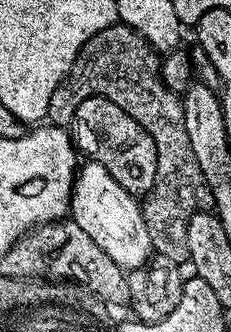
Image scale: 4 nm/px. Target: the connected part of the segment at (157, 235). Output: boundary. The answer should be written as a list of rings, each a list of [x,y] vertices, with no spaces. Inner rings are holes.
[[[115,22],[84,43],[72,69],[54,94],[50,94],[47,123],[67,129],[75,113],[72,104],[77,104],[76,100],[86,102],[86,98],[98,92],[104,92],[102,98],[122,106],[122,110],[138,122],[140,131],[154,138],[158,170],[152,179],[152,189],[142,200],[146,230],[150,230],[152,251],[157,257],[177,266],[187,265],[188,223],[195,212],[205,207],[210,193],[198,166],[198,158],[194,158],[194,146],[190,146],[186,134],[183,99],[166,87],[160,78],[158,54],[130,26]]]

